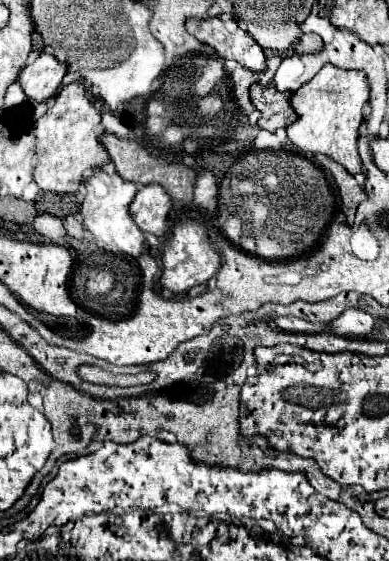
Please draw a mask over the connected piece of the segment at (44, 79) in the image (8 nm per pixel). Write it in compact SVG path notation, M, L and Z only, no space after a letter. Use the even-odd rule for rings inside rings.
M41 52L35 62L23 68L17 82L23 86L27 98L35 102L45 102L57 94L65 74L67 66L63 62L59 62L53 54Z

